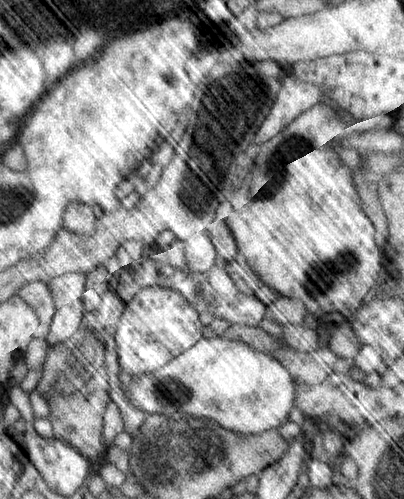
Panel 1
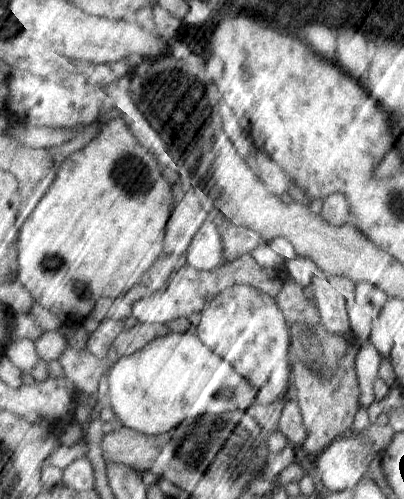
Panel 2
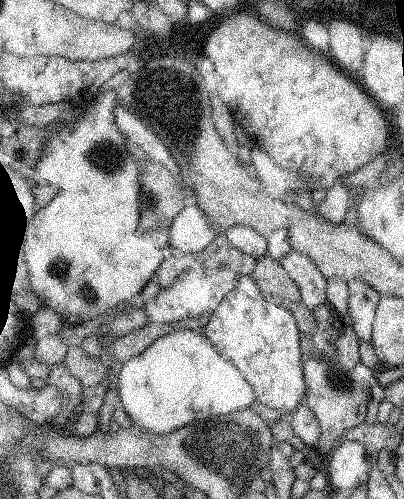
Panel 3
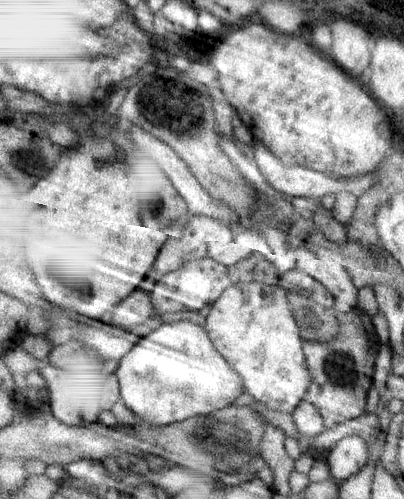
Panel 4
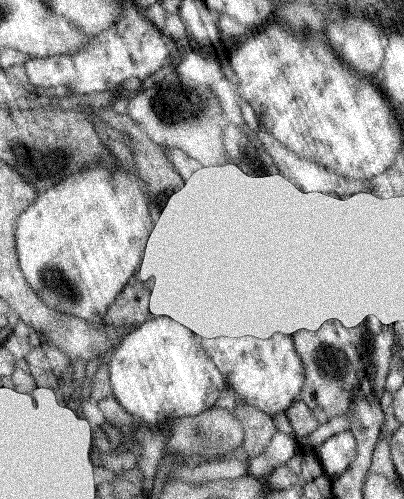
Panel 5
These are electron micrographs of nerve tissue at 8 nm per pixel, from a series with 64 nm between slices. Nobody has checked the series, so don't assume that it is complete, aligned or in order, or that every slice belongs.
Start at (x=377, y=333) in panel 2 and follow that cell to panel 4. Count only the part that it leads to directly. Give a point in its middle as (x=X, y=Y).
(x=396, y=309)

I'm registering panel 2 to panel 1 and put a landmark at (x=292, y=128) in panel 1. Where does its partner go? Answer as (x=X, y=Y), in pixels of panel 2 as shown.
(x=134, y=146)

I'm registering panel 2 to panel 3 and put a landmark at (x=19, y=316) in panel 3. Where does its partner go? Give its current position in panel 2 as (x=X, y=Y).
(x=12, y=316)

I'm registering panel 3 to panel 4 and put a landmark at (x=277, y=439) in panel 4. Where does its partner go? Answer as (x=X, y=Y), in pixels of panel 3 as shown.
(x=281, y=446)

